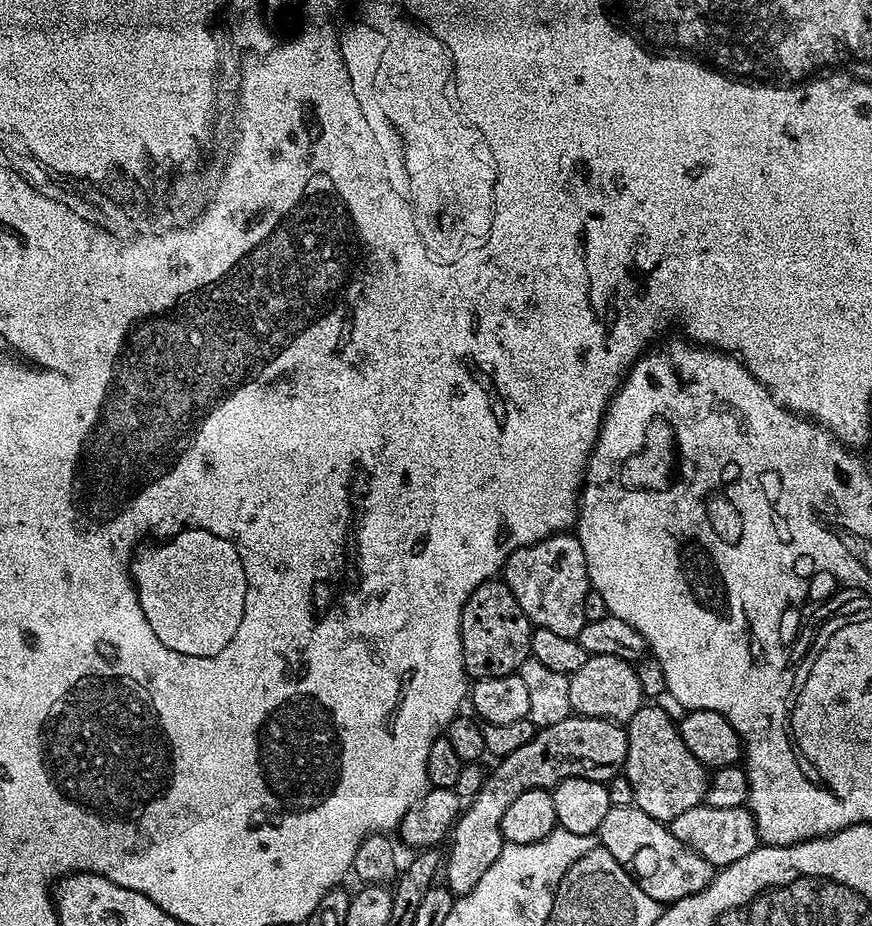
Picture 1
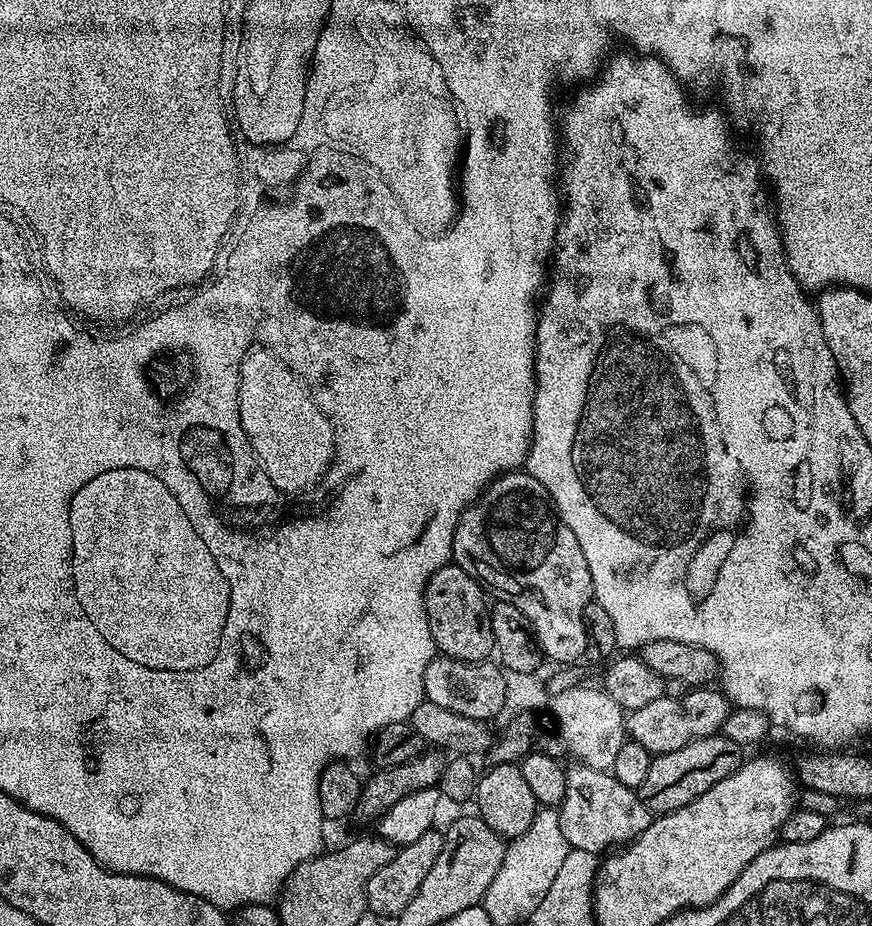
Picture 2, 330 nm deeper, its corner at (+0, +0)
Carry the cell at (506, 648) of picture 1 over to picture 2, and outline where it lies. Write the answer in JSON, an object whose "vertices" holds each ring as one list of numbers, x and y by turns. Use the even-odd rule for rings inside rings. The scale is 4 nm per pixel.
{"vertices":[[449,562,428,579,424,591,426,618,430,626,432,641,436,644,437,653,449,656,455,660,487,661,494,652,494,630,490,630,490,604,484,601,485,589,480,581,475,580,466,570,462,570,454,562]]}

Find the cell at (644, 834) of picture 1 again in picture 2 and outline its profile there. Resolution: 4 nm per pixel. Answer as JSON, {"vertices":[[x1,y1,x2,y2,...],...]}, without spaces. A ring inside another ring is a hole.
{"vertices":[[579,762,566,769,566,797,557,809,562,834,571,849,584,850,597,856,626,846,652,824,653,815,632,787,615,780,613,773,599,772]]}

